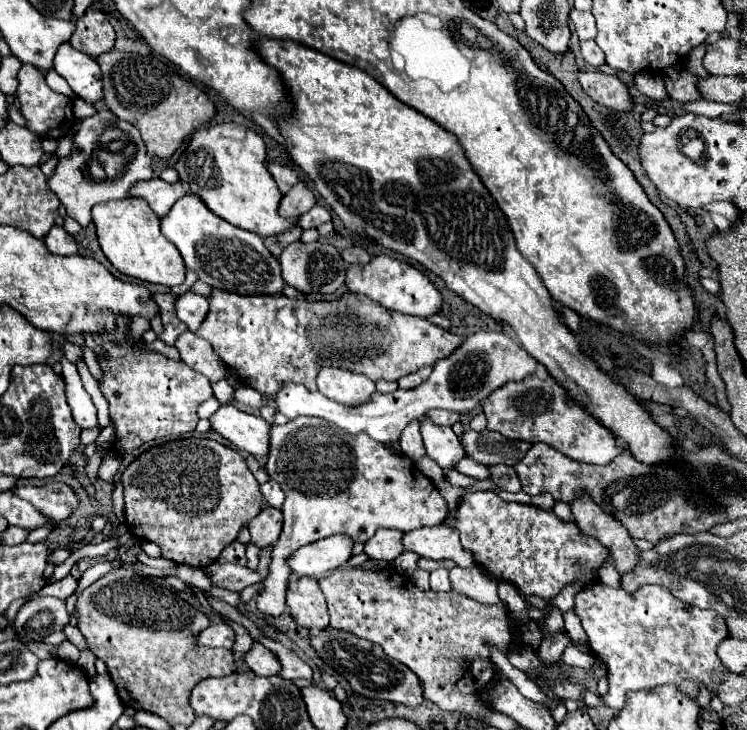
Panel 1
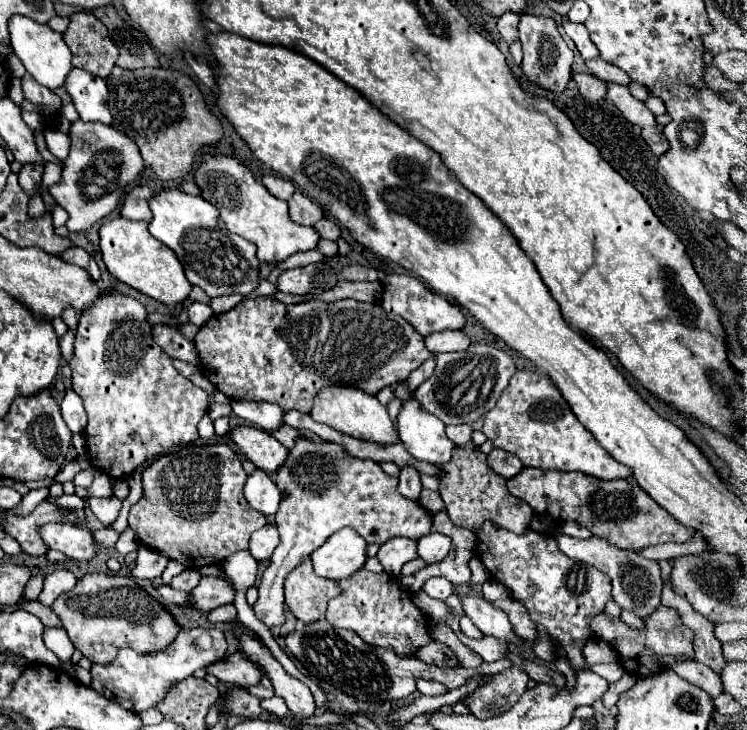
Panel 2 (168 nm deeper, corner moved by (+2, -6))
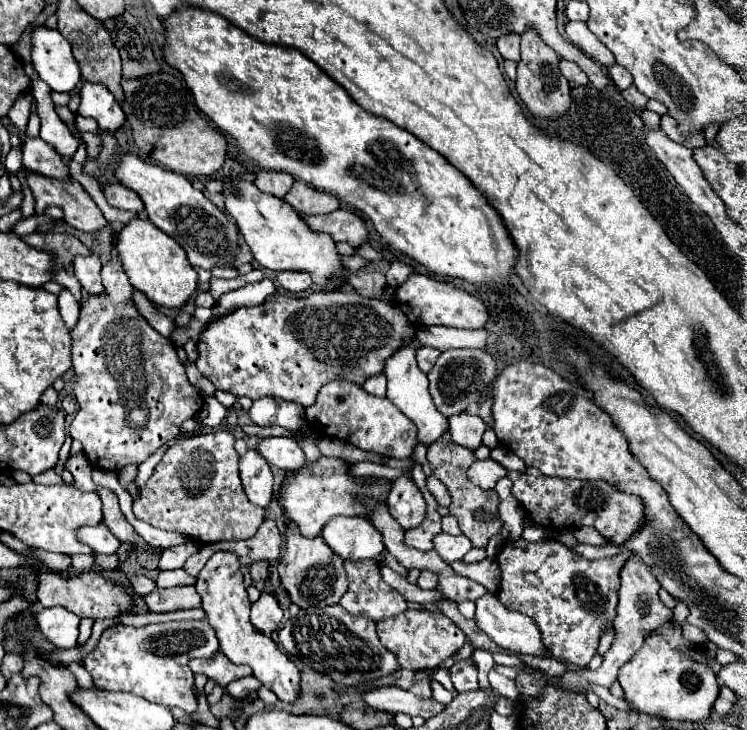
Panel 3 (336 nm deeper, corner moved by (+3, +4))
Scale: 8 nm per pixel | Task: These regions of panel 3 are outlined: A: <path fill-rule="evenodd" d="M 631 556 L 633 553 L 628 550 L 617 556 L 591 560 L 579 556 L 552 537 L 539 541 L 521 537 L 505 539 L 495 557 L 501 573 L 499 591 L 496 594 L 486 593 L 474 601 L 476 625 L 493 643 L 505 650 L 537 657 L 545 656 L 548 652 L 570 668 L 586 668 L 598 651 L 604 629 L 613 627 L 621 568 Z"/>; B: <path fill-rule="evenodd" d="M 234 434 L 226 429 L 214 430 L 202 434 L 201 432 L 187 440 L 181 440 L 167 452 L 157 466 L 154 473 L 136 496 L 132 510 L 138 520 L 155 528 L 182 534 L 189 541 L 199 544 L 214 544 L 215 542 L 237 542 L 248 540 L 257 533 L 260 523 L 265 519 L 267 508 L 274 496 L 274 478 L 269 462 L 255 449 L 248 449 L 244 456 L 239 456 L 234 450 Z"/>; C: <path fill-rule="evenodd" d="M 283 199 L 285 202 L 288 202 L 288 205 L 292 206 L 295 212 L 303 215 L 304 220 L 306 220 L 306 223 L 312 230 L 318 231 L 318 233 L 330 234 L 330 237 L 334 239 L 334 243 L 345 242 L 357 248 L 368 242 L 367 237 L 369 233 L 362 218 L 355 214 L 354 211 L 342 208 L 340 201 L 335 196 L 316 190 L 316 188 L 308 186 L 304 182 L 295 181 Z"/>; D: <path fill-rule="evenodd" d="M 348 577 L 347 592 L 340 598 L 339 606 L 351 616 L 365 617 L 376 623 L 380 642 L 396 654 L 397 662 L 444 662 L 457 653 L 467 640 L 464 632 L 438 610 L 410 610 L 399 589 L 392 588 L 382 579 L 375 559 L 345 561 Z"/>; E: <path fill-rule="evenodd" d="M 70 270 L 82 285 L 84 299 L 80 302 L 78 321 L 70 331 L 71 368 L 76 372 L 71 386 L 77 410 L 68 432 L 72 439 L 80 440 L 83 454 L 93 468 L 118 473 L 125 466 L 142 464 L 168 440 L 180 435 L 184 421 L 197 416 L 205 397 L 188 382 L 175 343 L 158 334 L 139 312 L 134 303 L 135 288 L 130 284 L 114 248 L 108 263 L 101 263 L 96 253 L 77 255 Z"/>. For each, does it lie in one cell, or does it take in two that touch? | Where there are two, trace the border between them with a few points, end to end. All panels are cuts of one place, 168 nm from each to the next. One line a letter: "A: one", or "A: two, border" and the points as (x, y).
A: two, border (496, 594), (506, 606), (525, 613), (532, 620), (539, 631), (541, 641), (547, 651)
B: two, border (241, 456), (238, 459), (238, 476), (243, 491), (253, 503), (264, 508)
C: two, border (341, 208), (339, 207), (322, 214), (303, 215)
D: two, border (408, 609), (380, 619), (376, 623)
E: two, border (103, 264), (100, 271), (100, 281), (103, 290), (100, 293), (84, 294)

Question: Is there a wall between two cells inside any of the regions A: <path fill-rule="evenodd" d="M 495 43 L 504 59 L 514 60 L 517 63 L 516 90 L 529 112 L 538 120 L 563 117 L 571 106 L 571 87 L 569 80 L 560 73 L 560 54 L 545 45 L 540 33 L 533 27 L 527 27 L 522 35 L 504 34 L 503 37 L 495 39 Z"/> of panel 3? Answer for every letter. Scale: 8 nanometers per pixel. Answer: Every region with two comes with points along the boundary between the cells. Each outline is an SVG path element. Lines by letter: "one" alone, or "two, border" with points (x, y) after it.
A: two, border (521, 35), (519, 59), (517, 62)

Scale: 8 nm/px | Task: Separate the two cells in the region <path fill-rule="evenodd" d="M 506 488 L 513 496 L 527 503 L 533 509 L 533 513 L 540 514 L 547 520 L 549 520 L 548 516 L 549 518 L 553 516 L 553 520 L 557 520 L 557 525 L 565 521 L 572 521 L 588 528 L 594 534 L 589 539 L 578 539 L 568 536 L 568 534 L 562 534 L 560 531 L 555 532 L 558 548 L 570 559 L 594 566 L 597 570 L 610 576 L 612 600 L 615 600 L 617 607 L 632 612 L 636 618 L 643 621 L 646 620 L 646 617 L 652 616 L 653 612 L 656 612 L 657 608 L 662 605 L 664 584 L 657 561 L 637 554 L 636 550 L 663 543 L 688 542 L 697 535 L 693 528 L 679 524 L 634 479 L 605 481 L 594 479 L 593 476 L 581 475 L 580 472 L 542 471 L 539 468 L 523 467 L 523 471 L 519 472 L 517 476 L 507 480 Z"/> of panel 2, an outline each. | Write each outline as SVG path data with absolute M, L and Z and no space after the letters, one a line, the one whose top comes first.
M523 467L517 476L507 480L506 488L513 496L527 503L533 513L547 520L548 516L553 516L557 525L565 521L577 522L598 538L623 550L636 551L663 543L688 542L697 535L693 528L679 524L634 479L605 481L581 475L580 472Z
M555 532L558 548L570 559L589 564L607 574L612 581L612 600L615 600L617 607L621 610L632 612L636 618L645 621L646 617L652 616L661 604L662 582L659 564L656 560L647 559L636 551L623 550L609 544L607 540L602 540L593 535L589 539L578 539L562 532Z

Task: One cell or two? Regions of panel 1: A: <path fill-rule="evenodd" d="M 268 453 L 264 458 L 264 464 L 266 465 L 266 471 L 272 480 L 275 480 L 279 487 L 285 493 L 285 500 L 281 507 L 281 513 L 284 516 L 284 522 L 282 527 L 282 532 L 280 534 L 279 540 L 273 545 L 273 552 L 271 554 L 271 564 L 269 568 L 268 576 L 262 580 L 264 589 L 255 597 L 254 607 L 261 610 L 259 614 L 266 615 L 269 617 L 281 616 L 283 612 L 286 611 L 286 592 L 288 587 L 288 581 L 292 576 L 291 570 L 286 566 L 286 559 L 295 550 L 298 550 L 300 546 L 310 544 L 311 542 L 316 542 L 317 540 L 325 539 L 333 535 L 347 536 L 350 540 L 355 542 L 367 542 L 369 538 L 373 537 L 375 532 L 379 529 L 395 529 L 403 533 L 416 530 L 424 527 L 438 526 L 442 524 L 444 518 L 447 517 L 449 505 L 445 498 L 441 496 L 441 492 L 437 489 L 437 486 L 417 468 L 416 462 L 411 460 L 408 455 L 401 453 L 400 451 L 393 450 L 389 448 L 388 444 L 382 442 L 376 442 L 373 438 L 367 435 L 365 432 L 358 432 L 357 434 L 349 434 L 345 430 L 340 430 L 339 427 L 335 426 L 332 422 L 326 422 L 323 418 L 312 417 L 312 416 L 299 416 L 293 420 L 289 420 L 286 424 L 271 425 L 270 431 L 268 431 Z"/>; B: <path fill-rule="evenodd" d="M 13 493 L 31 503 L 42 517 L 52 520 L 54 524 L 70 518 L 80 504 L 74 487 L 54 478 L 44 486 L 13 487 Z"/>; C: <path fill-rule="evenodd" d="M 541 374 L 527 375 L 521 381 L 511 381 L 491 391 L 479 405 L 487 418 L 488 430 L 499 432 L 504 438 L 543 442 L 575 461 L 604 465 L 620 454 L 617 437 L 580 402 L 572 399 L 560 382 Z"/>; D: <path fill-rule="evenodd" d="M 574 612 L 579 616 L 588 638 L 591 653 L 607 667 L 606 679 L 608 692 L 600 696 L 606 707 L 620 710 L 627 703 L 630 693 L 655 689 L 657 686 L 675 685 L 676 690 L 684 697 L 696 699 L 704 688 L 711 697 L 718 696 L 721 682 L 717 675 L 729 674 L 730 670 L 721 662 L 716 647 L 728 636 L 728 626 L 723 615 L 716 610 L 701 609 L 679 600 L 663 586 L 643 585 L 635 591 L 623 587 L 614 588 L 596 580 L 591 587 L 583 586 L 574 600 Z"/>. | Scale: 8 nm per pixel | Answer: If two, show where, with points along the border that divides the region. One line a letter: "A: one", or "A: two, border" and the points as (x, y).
A: one
B: one
C: one
D: one

